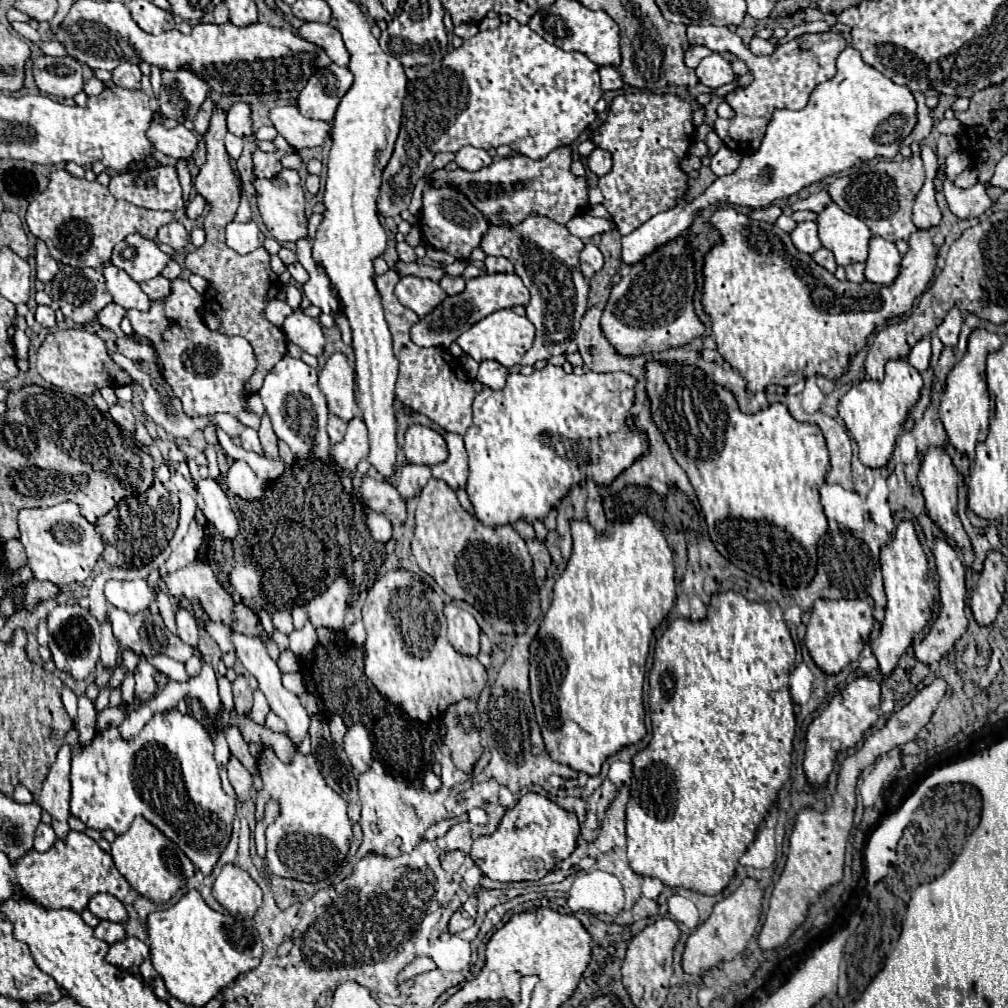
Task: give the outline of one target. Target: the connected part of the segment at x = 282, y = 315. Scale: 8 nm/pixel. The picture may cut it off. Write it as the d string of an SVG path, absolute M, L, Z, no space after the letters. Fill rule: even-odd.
M273 298L273 300L269 300L269 304L267 304L267 308L265 308L265 316L267 316L267 320L271 322L271 324L275 324L275 326L283 326L283 320L291 314L293 310L289 308L289 304L287 302L283 302L283 300L277 300L277 298Z

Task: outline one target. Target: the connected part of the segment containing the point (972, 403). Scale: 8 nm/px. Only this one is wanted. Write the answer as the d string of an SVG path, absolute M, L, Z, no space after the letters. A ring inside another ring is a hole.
M975 328L969 334L967 352L965 356L953 366L953 370L947 376L945 392L939 406L939 416L943 420L943 426L949 434L949 444L953 444L959 452L967 454L969 460L975 458L975 446L987 438L989 432L989 392L985 382L985 358L989 352L1001 348L1001 338L995 332L989 332L985 328Z

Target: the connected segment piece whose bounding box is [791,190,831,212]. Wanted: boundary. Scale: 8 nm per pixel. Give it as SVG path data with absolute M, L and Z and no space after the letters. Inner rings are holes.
M821 190L817 194L811 194L807 200L797 200L791 208L793 210L813 210L813 212L821 212L829 202L831 202L831 196L827 194L827 190Z

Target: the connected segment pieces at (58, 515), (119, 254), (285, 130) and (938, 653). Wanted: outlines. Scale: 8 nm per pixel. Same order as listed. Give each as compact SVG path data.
M63 502L53 508L21 510L19 530L21 544L27 552L27 564L31 566L35 580L47 580L55 586L85 582L105 550L101 534L81 516L79 506L73 502Z
M129 234L113 248L111 264L123 268L135 282L145 282L161 274L169 256L161 252L157 240L149 240L141 234Z
M275 106L269 112L269 118L277 132L295 148L307 148L307 146L321 146L325 138L331 132L331 124L327 122L315 122L311 118L305 118L297 106Z
M935 538L933 542L933 556L937 562L937 578L939 578L939 592L941 592L941 604L939 604L939 616L933 622L929 634L925 640L915 648L917 660L923 664L935 666L947 652L953 650L953 644L965 634L967 630L967 616L965 616L965 566L957 558L955 548L945 538Z

